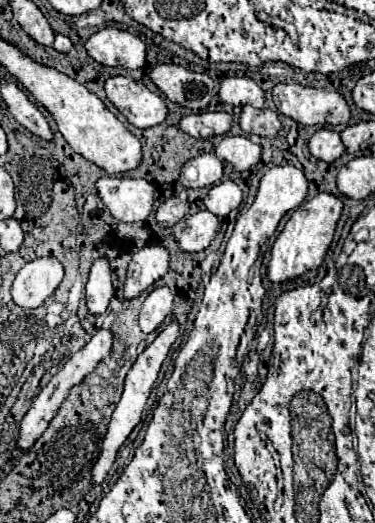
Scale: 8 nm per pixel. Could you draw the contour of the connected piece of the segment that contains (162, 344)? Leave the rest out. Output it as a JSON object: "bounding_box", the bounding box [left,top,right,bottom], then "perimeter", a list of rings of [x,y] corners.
{"bounding_box":[91,320,179,484],"perimeter":[[[173,320],[171,324],[167,324],[159,334],[157,338],[139,354],[139,358],[135,360],[135,364],[131,366],[131,370],[127,372],[125,376],[125,388],[123,388],[123,394],[121,394],[121,400],[115,408],[115,412],[111,414],[111,420],[109,420],[109,426],[107,426],[107,434],[103,438],[103,444],[101,444],[101,454],[97,458],[97,462],[93,464],[91,468],[91,482],[93,484],[101,484],[105,480],[105,476],[109,474],[113,462],[115,462],[115,456],[117,456],[117,450],[121,448],[121,444],[127,440],[127,436],[131,434],[131,430],[141,422],[141,414],[143,414],[143,408],[147,404],[147,398],[149,398],[149,392],[157,380],[157,374],[161,370],[161,364],[165,360],[165,356],[169,354],[175,338],[179,336],[179,322]]]}

